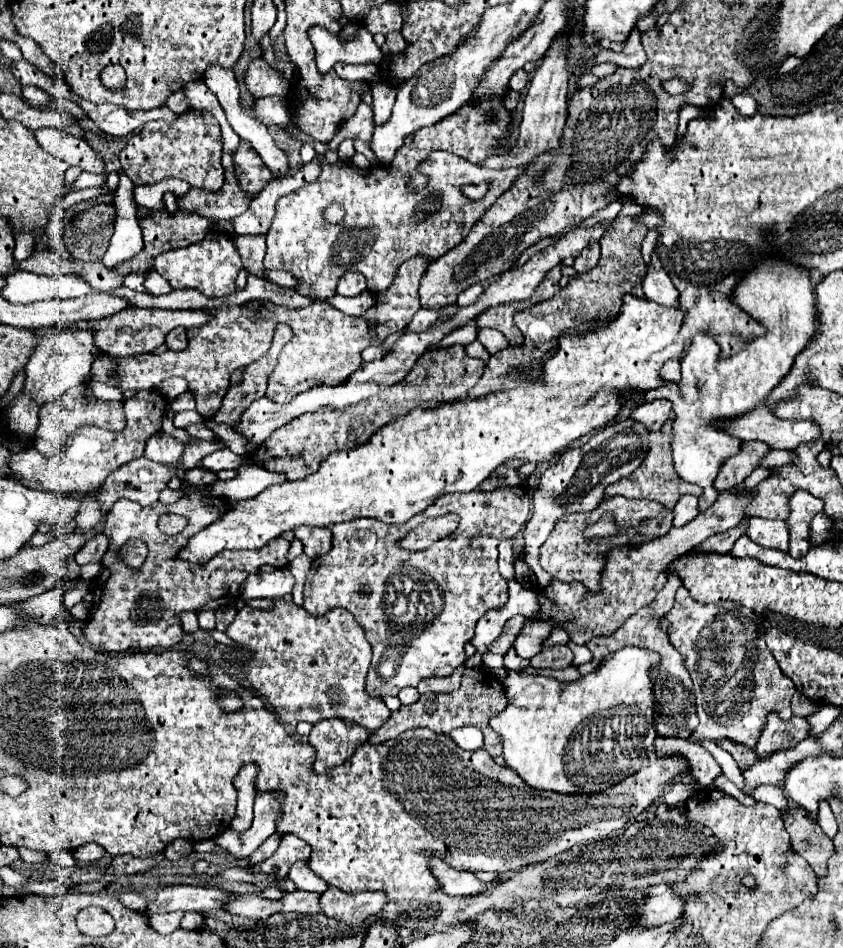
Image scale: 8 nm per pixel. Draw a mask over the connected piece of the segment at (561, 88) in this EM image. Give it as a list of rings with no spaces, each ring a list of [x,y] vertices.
[[[558,40],[558,44],[552,44],[548,48],[546,58],[536,68],[534,78],[532,78],[526,98],[524,98],[524,118],[520,124],[520,138],[505,154],[491,155],[482,162],[481,166],[492,169],[526,168],[530,162],[536,160],[538,154],[558,148],[562,128],[566,122],[566,102],[568,102],[568,70],[566,70],[564,54],[566,54],[564,40]]]

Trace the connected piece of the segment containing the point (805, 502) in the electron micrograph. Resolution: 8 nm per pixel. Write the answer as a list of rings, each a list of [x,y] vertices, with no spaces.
[[[798,490],[794,492],[794,496],[790,498],[790,518],[788,528],[790,528],[790,556],[792,558],[800,558],[804,556],[804,552],[808,552],[808,548],[812,548],[810,542],[810,520],[822,512],[824,502],[820,498],[814,498],[810,492]]]

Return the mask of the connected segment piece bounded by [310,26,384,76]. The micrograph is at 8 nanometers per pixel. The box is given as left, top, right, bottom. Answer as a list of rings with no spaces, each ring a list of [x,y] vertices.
[[[314,26],[310,28],[310,40],[316,50],[316,62],[320,74],[328,74],[328,70],[336,62],[346,64],[380,64],[384,60],[382,50],[376,46],[372,34],[360,26],[356,38],[342,42],[338,34],[330,34],[326,28]]]

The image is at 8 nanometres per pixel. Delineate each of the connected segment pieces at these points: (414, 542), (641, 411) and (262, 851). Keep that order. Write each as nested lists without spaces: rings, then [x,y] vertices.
[[[444,514],[438,518],[428,518],[414,530],[410,530],[404,538],[398,540],[398,546],[404,550],[424,550],[432,546],[436,540],[448,536],[458,526],[456,514]]]
[[[656,398],[656,400],[632,410],[630,416],[634,420],[640,420],[642,424],[646,424],[650,430],[660,430],[664,426],[664,422],[670,418],[670,412],[672,412],[672,402],[666,398]]]
[[[274,832],[268,840],[264,840],[264,844],[250,856],[250,862],[254,864],[254,862],[262,862],[262,860],[266,860],[266,858],[270,858],[274,852],[276,852],[276,848],[278,848],[278,844],[280,844],[280,840],[282,840],[282,836],[284,834],[280,834],[280,832]]]

